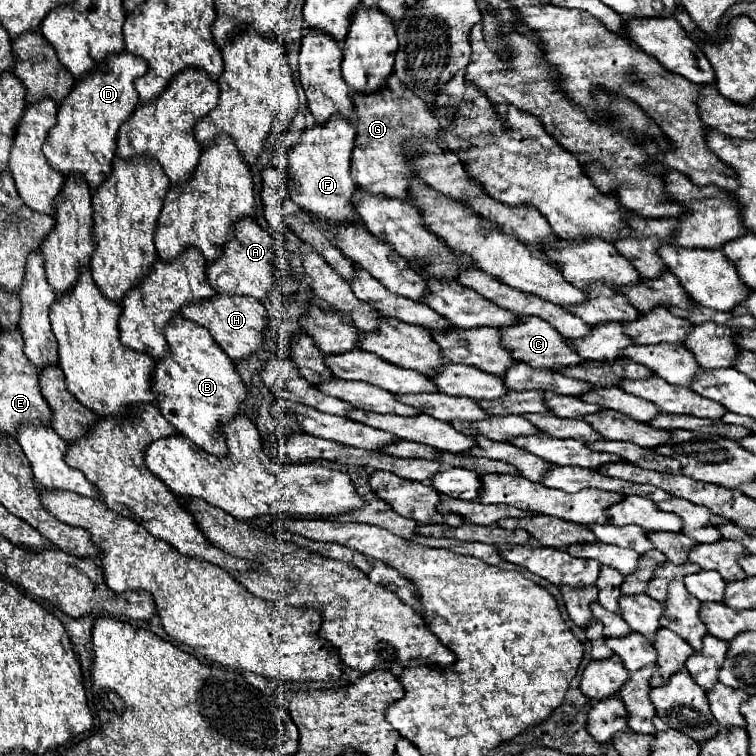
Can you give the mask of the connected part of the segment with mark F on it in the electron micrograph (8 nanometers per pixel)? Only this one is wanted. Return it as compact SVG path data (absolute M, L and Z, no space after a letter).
M331 119L323 127L307 129L299 143L289 151L289 195L319 221L329 223L353 223L355 205L353 195L357 191L351 175L351 153L355 147L355 125L347 119Z

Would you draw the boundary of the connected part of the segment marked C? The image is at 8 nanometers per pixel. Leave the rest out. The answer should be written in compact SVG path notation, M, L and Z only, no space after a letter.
M519 317L519 325L503 327L503 341L519 361L531 367L555 369L581 363L575 347L541 319Z

